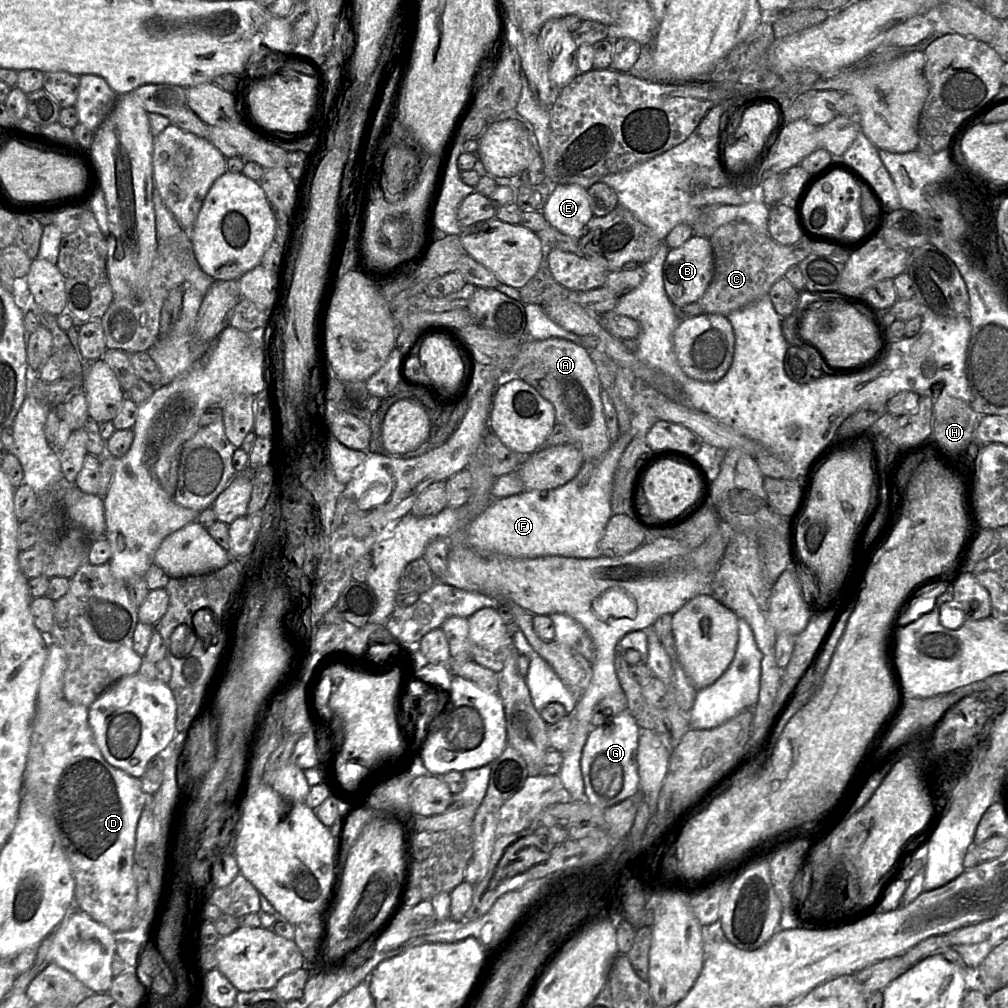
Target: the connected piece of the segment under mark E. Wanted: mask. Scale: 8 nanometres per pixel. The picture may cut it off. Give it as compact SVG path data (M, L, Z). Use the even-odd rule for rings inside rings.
M578 184L553 186L542 213L549 225L579 239L593 217L587 188Z

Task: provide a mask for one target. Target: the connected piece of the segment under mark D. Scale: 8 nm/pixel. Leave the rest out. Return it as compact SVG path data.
M62 700L62 722L59 728L53 732L41 745L40 752L41 771L44 780L52 787L52 815L57 824L62 847L69 860L74 879L74 899L77 909L84 911L96 922L106 926L113 933L129 930L134 926L134 913L137 897L137 883L133 875L133 855L136 842L136 829L139 818L147 804L147 795L143 792L139 778L135 778L126 772L110 765L97 747L91 727L88 722L88 707L74 705Z

